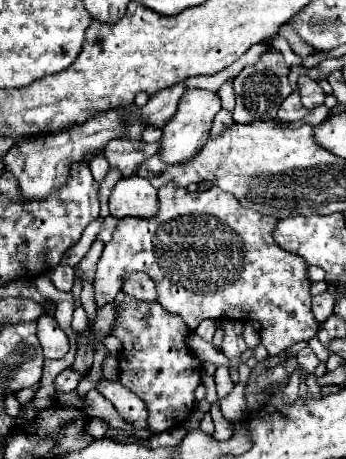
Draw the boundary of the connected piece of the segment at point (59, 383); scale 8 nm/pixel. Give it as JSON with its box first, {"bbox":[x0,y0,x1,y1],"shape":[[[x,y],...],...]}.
{"bbox":[54,369,80,393],"shape":[[[66,369],[66,371],[62,371],[62,373],[56,377],[54,389],[56,389],[58,393],[70,393],[70,391],[76,389],[78,381],[80,381],[78,373],[70,373],[70,369]]]}

